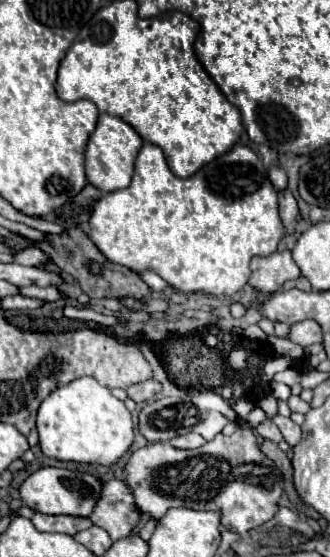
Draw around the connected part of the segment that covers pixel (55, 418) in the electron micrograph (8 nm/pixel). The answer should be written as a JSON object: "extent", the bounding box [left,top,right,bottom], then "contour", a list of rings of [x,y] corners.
{"extent":[37,377,133,465],"contour":[[[79,377],[53,389],[37,411],[37,431],[43,455],[59,461],[111,465],[127,453],[133,443],[133,421],[123,401],[99,385],[93,377]]]}

